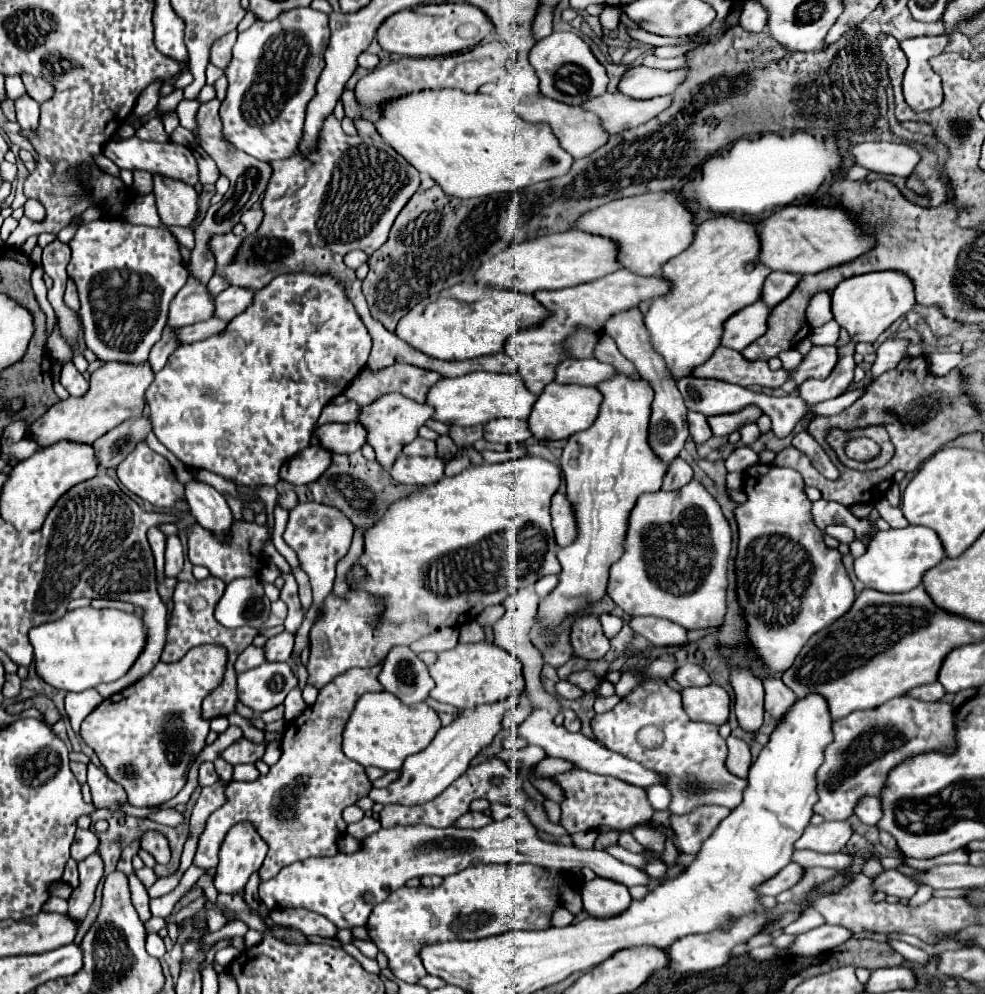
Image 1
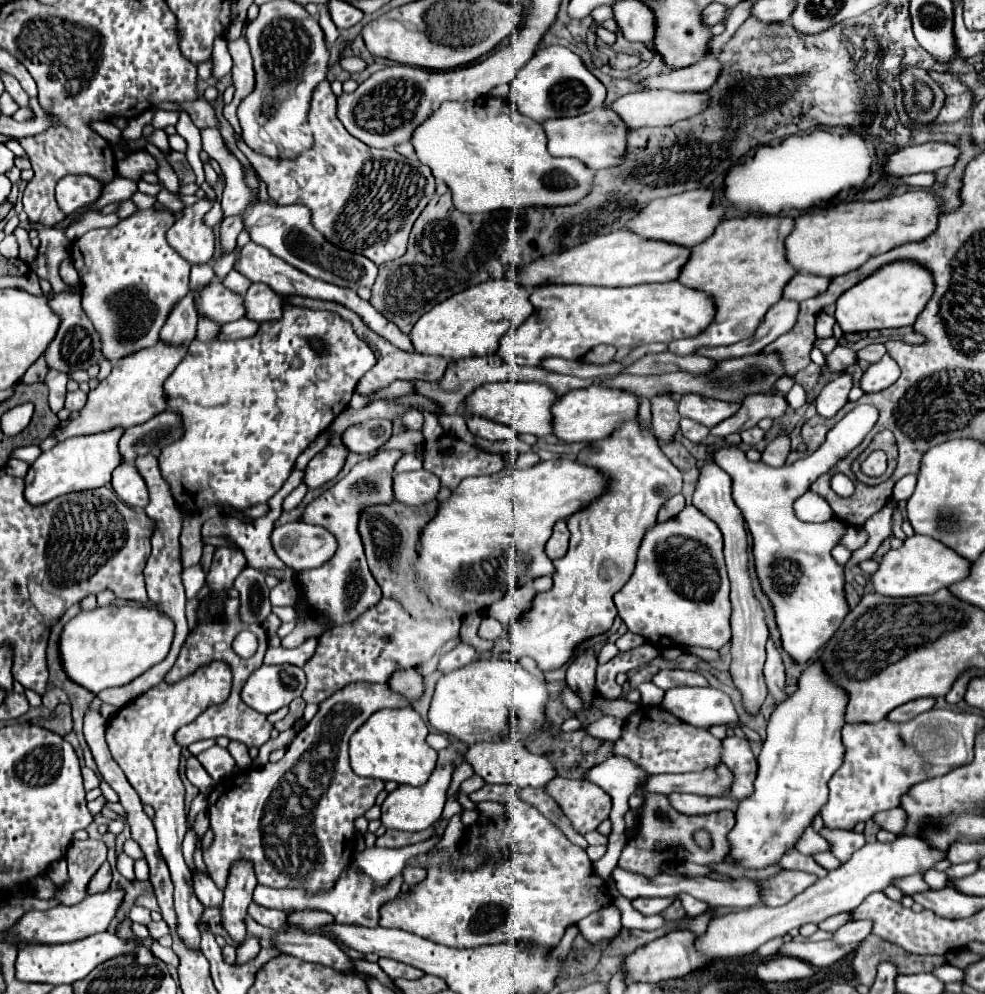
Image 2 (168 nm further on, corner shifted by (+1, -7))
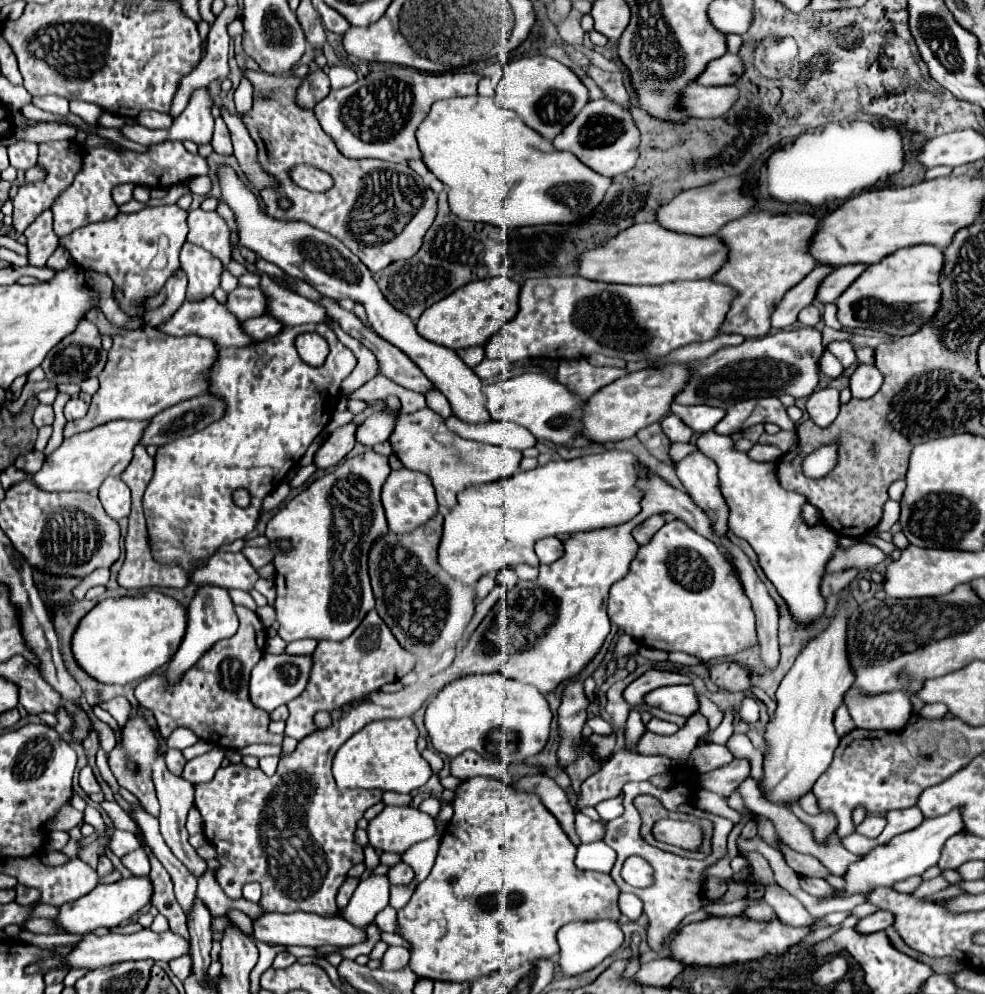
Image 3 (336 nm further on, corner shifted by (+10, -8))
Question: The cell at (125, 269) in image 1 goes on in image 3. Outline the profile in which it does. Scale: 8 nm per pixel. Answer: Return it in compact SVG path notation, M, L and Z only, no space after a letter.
M177 204L147 206L133 214L117 214L113 220L93 222L77 228L69 236L61 238L59 244L71 254L75 264L83 270L97 274L107 274L113 280L117 296L117 306L129 318L143 318L143 300L155 296L165 280L177 272L179 250L187 238L187 212Z

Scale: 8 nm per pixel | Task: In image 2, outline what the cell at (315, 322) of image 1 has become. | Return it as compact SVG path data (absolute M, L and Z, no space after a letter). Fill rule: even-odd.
M286 307L284 311L284 319L282 321L270 321L270 323L262 323L258 335L250 337L250 339L236 339L236 341L210 341L210 343L202 343L202 341L192 341L188 347L188 355L186 359L174 369L174 373L166 379L164 389L168 393L168 409L178 411L182 415L184 421L184 437L178 439L176 443L168 445L162 449L158 463L160 463L160 473L164 477L164 481L170 487L170 495L174 497L176 505L186 511L188 515L194 515L196 511L202 511L204 507L218 507L222 509L226 515L234 515L236 519L244 521L244 523L252 523L252 517L242 515L244 509L258 505L258 503L266 503L282 485L284 481L290 477L294 463L298 459L298 455L322 433L330 427L330 423L348 407L352 393L356 389L358 379L376 363L374 353L370 351L370 347L366 343L362 343L362 339L358 339L358 335L354 335L350 323L346 323L344 319L340 319L336 313L328 313L328 311L310 311L310 309L302 309L302 307ZM310 337L320 337L322 341L326 341L328 345L328 353L326 355L316 355L308 343Z

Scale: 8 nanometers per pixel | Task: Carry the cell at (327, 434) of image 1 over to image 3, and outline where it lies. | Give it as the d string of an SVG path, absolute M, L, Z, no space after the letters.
M375 412L355 432L355 440L363 446L375 446L389 440L395 426L395 412Z

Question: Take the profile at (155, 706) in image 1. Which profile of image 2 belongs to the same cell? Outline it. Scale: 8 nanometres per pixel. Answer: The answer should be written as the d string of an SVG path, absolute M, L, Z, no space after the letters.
M210 663L200 667L194 675L168 685L158 683L138 699L130 701L130 705L122 707L116 717L108 723L106 741L114 761L124 771L130 785L136 789L144 805L154 807L154 825L158 831L158 845L162 855L170 867L174 881L174 907L178 911L178 933L184 943L198 947L198 919L204 911L202 903L192 889L192 873L182 857L182 839L188 829L186 823L186 805L184 805L184 785L178 777L180 765L180 745L174 741L174 733L194 721L206 707L222 703L230 693L230 667L226 663Z

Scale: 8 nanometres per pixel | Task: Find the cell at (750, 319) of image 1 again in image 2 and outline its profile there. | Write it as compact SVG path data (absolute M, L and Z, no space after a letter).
M782 299L766 313L762 327L758 327L758 331L750 339L738 341L732 345L724 345L724 347L701 347L696 351L696 354L710 359L730 359L730 357L738 357L738 355L758 353L766 345L776 341L782 333L790 331L796 325L798 311L800 311L800 305L796 301Z

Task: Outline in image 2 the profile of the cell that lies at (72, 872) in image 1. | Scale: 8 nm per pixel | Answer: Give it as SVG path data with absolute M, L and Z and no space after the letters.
M60 859L58 863L52 863L50 869L48 869L48 877L50 877L56 885L64 883L64 881L68 879L68 873L66 873L66 859Z

